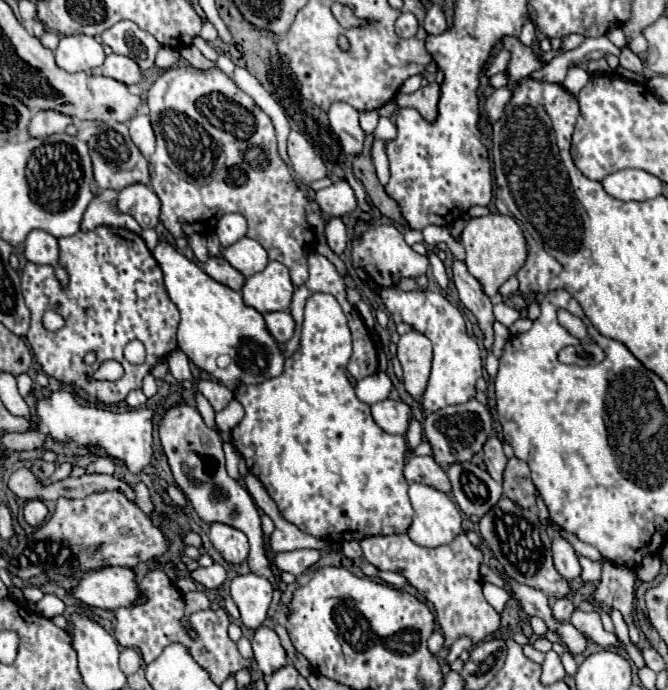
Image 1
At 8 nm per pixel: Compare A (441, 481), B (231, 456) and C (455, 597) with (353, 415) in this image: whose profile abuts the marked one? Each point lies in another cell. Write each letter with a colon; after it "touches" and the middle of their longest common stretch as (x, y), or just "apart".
A: touches (404, 468)
B: touches (234, 448)
C: touches (382, 535)

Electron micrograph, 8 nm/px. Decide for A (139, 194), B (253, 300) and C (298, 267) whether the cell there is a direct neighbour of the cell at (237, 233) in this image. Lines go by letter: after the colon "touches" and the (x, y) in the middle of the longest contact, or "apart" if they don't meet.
A: apart
B: apart
C: touches (238, 213)

